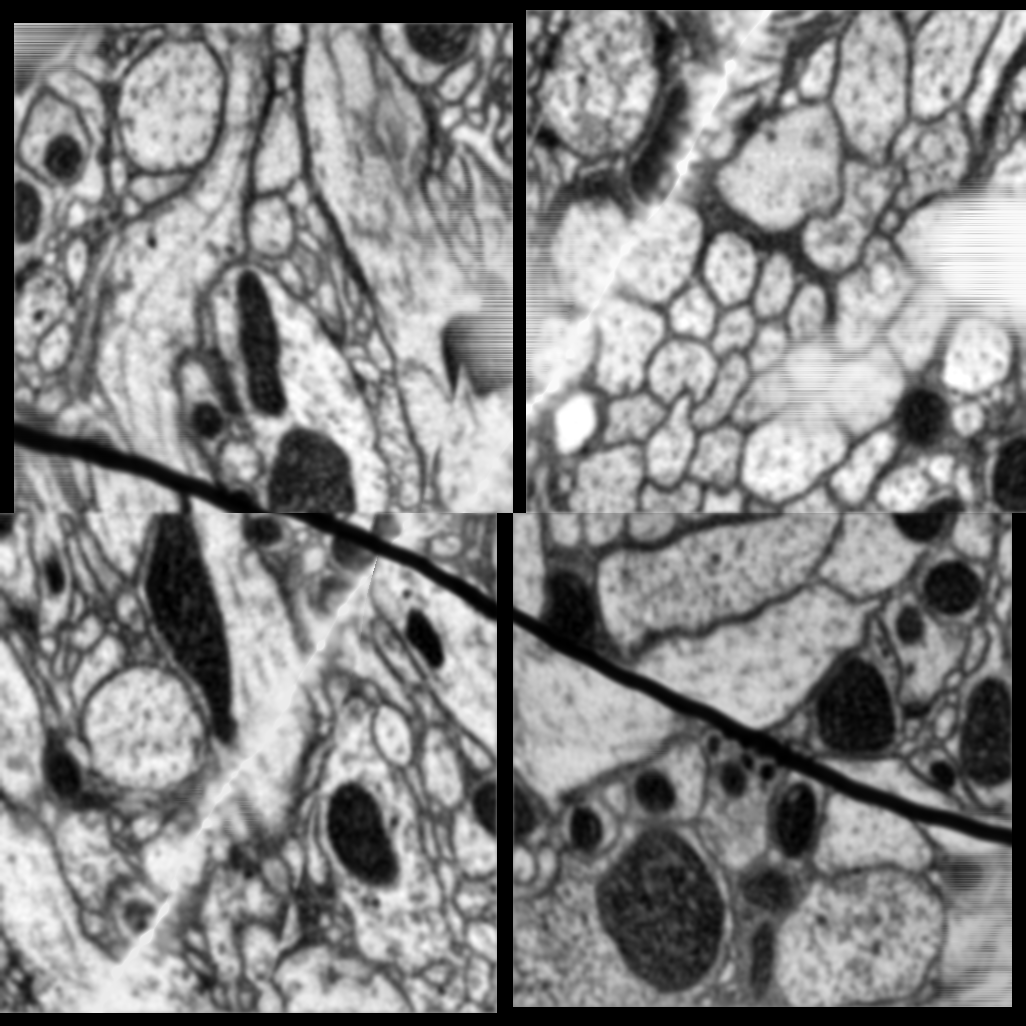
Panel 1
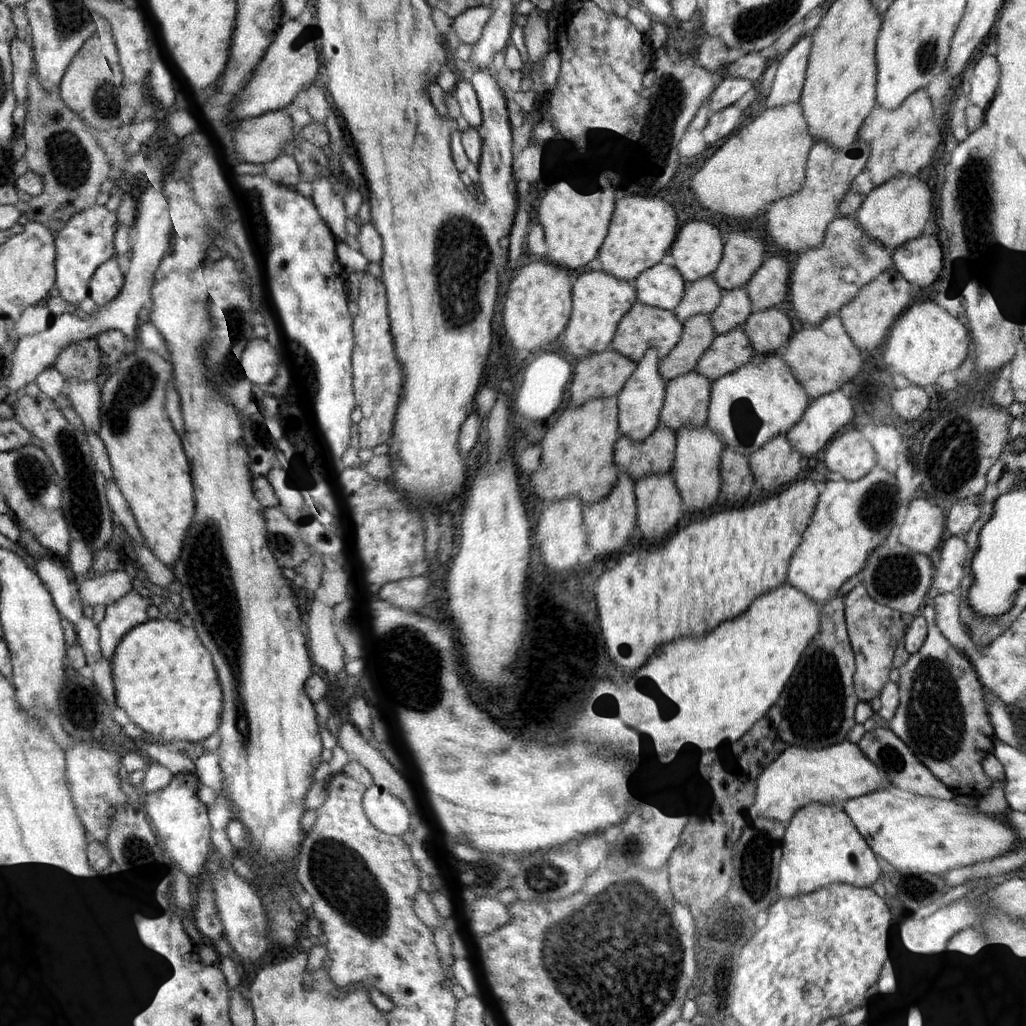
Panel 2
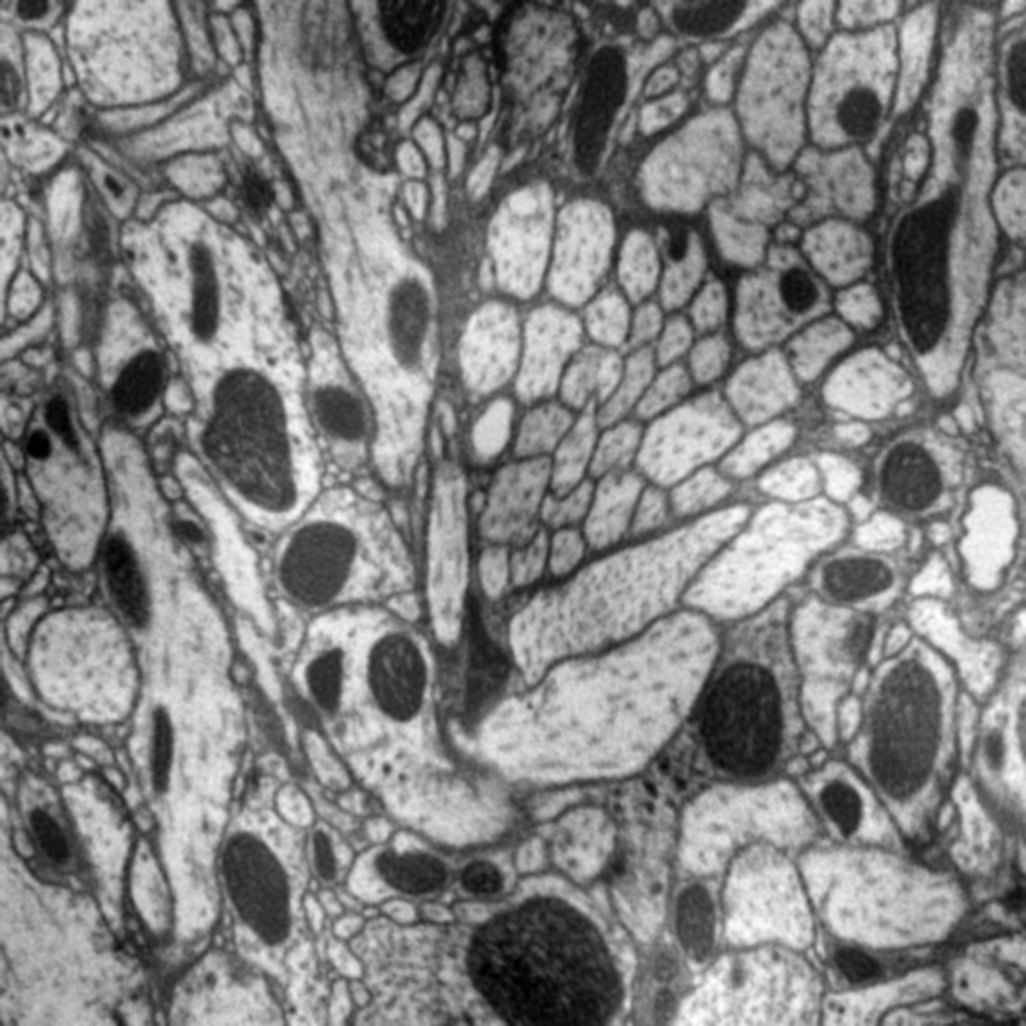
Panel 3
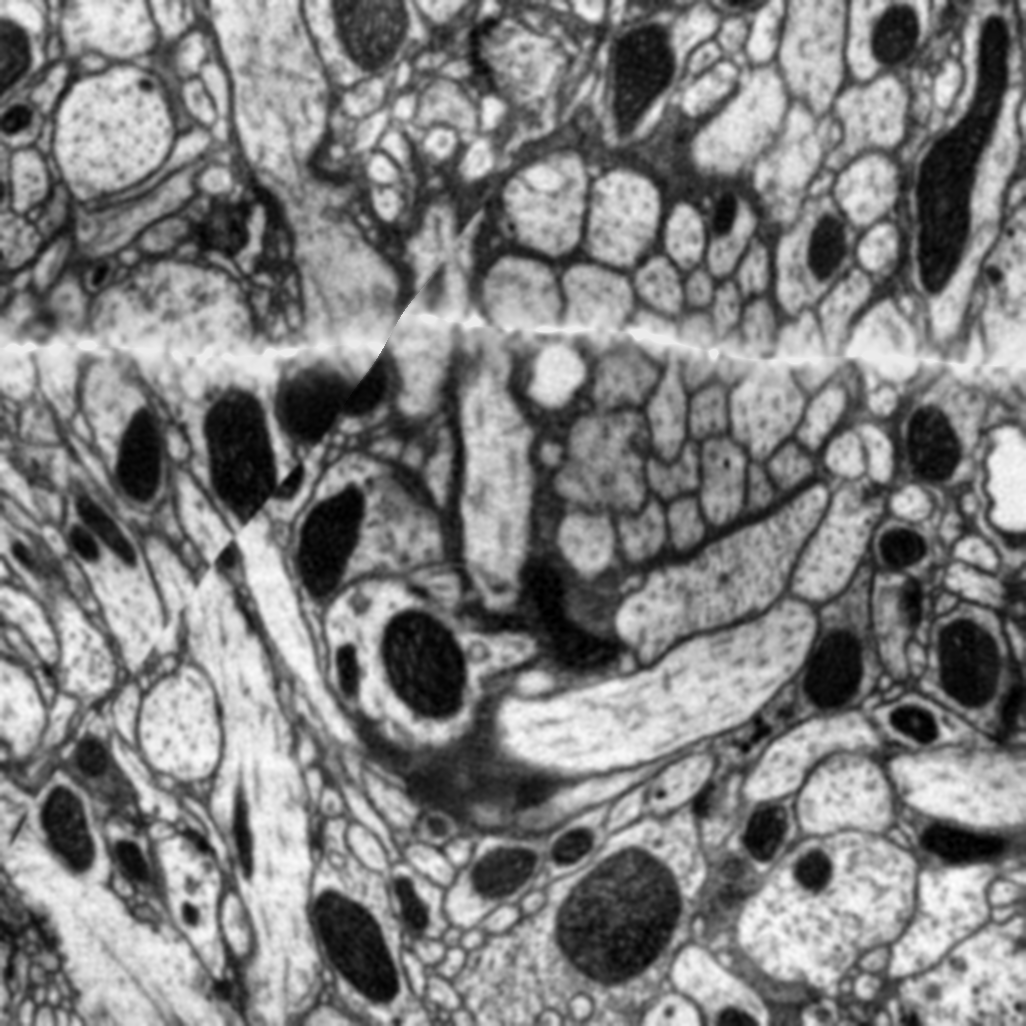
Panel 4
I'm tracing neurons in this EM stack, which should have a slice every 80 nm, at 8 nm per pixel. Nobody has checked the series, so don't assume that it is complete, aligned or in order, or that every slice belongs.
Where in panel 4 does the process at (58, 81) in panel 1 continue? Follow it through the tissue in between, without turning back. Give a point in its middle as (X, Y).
(31, 185)

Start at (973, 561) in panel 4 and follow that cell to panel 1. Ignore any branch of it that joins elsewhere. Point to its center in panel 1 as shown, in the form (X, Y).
(1007, 554)

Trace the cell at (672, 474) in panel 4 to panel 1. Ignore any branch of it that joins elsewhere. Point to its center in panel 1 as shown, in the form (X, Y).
(681, 505)

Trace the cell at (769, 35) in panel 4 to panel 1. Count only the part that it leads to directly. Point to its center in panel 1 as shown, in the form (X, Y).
(815, 84)

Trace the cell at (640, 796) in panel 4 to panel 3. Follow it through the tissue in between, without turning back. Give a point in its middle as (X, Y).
(531, 856)

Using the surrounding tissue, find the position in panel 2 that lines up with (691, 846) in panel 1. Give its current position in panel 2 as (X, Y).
(658, 900)

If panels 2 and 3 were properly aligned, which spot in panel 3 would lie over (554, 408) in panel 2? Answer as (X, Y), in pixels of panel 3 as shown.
(497, 468)

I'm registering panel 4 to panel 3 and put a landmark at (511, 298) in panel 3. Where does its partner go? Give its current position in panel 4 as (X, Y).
(538, 262)

